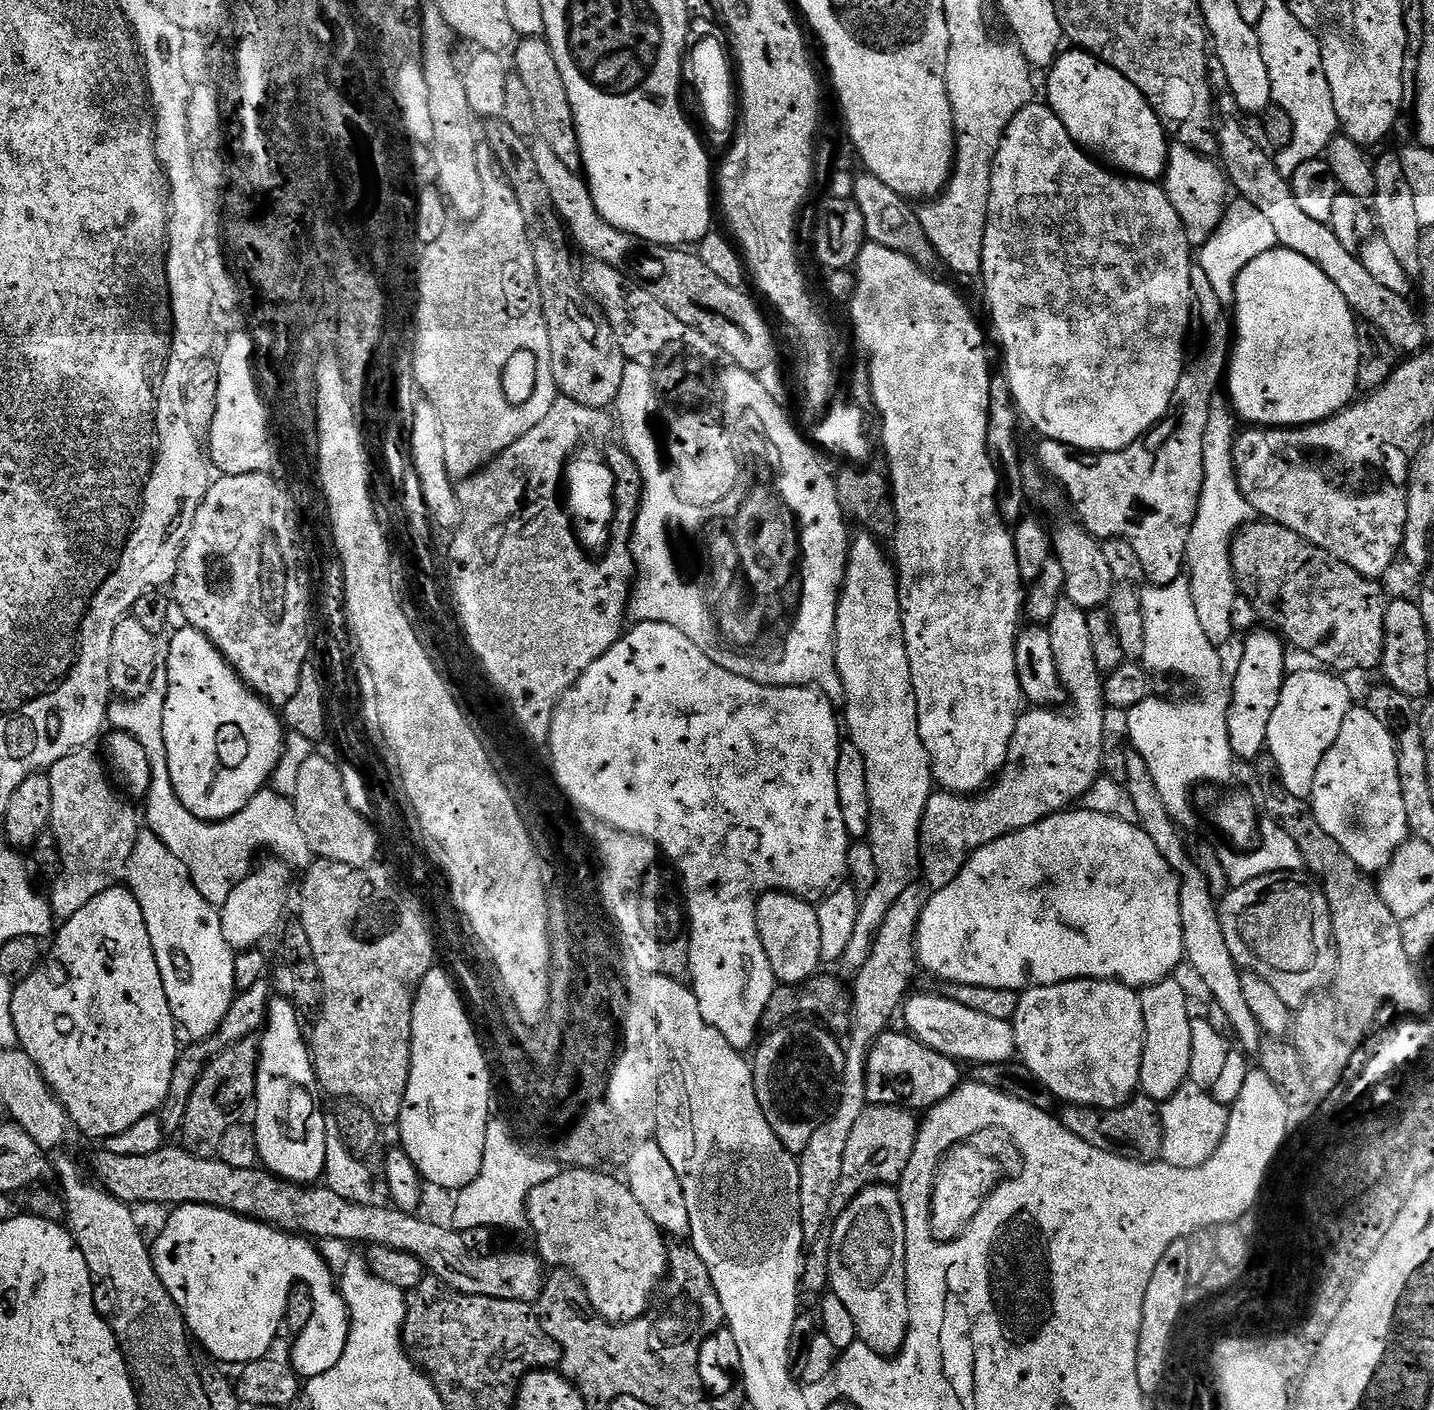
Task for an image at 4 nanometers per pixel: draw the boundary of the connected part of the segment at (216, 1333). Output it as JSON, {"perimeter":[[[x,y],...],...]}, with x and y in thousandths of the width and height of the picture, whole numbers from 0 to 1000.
{"perimeter":[[[127,854],[119,857],[120,863],[114,868],[109,882],[105,883],[106,894],[113,912],[121,921],[121,923],[128,932],[128,941],[131,943],[133,950],[137,950],[146,959],[149,965],[154,968],[165,967],[169,969],[176,965],[183,965],[188,961],[192,947],[197,945],[198,933],[204,914],[212,911],[219,921],[219,935],[216,940],[206,948],[206,954],[204,956],[202,967],[206,975],[213,979],[220,976],[227,974],[236,969],[238,957],[241,957],[243,951],[243,927],[237,917],[235,906],[229,900],[227,894],[223,891],[214,877],[204,875],[181,865],[174,865],[154,857],[147,857],[143,854]]]}

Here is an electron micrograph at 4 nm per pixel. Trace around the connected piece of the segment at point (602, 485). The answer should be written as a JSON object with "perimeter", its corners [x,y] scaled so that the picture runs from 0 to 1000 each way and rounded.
{"perimeter":[[[407,321],[397,326],[393,335],[395,360],[405,387],[410,390],[421,390],[425,385],[427,370],[430,368],[430,337],[424,331],[424,327],[421,323]]]}

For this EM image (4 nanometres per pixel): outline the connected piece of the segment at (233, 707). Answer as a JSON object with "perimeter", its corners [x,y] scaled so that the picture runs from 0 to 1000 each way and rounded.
{"perimeter":[[[126,444],[126,446],[121,450],[120,455],[117,457],[117,462],[116,460],[116,468],[116,465],[117,489],[116,489],[116,501],[113,506],[113,523],[116,526],[116,538],[119,543],[119,555],[124,563],[127,572],[130,572],[130,574],[132,574],[132,577],[135,577],[135,580],[147,582],[149,583],[157,582],[168,576],[181,562],[185,561],[185,557],[189,554],[190,548],[194,543],[195,538],[197,538],[199,521],[199,514],[197,513],[193,503],[190,502],[189,499],[185,499],[183,494],[179,493],[168,482],[167,478],[160,472],[158,467],[146,455],[146,452],[144,452],[144,450],[141,450],[137,445]]]}

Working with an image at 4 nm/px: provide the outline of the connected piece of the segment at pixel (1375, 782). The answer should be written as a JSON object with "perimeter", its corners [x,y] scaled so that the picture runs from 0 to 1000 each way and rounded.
{"perimeter":[[[944,501],[939,506],[930,529],[925,532],[925,538],[916,549],[914,572],[922,589],[952,620],[964,619],[983,595],[980,572],[975,555],[974,527],[969,518],[958,509],[954,501]]]}

